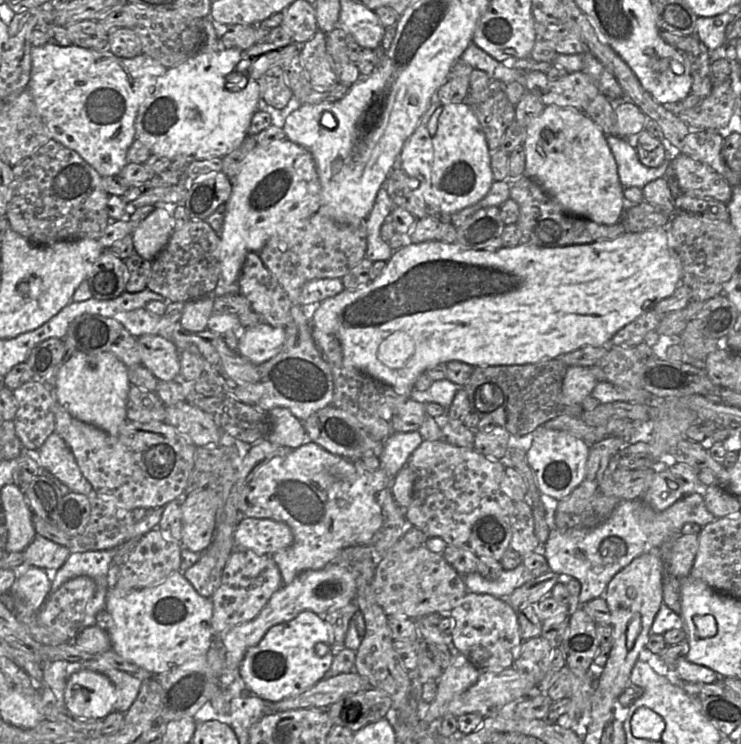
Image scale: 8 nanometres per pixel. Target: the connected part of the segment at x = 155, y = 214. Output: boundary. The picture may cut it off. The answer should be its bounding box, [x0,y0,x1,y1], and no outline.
[132,207,174,262]

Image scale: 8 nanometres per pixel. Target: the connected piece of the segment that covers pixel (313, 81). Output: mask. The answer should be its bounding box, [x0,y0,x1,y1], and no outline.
[299,30,339,88]

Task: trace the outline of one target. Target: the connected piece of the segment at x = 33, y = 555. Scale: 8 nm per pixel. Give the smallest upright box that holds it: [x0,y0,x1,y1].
[23,534,71,572]

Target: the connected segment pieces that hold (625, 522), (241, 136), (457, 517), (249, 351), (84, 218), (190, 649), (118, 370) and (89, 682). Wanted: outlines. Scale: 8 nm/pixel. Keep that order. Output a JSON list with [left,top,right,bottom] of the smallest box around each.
[[541,493,717,605],[136,48,262,162],[405,440,514,545],[237,322,286,364],[6,139,109,245],[105,570,212,673],[53,351,130,435],[64,670,117,719]]

